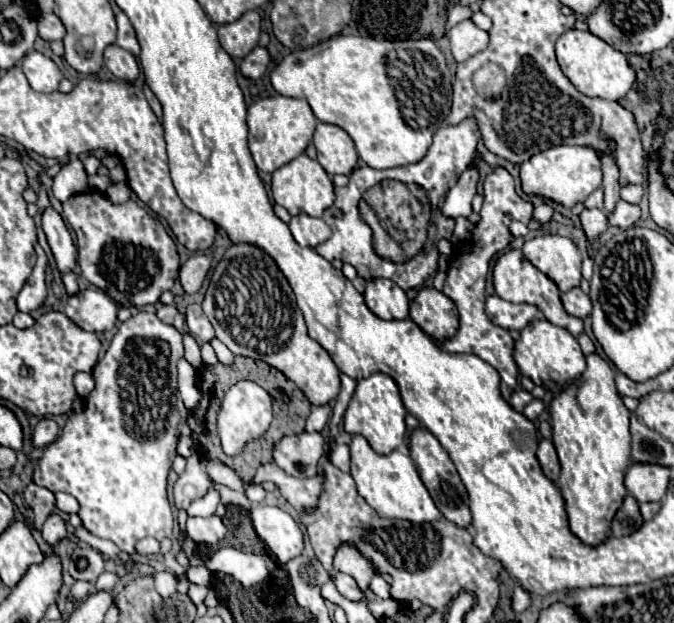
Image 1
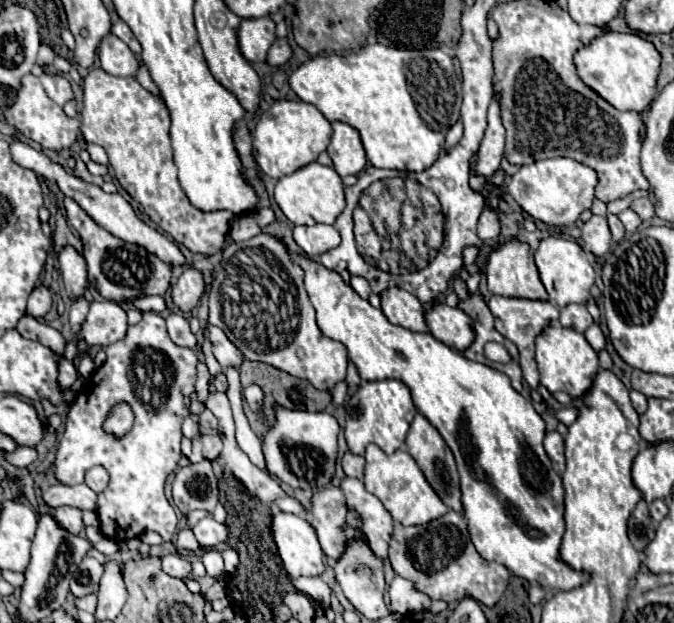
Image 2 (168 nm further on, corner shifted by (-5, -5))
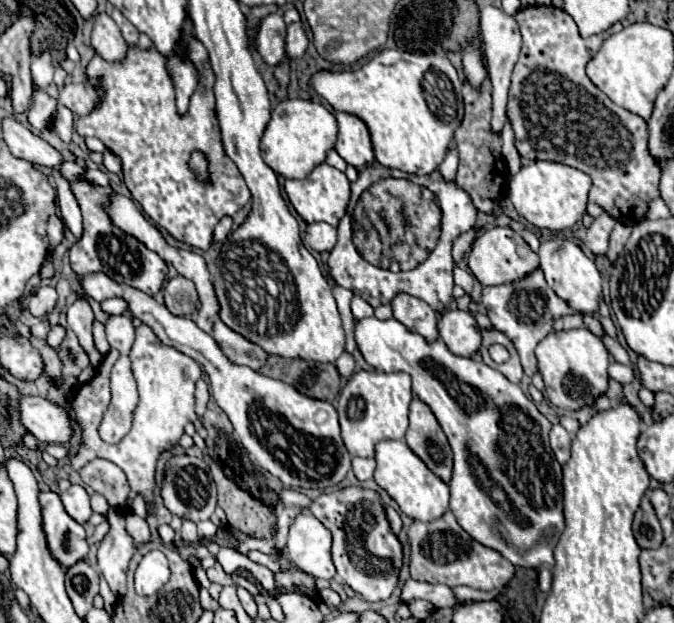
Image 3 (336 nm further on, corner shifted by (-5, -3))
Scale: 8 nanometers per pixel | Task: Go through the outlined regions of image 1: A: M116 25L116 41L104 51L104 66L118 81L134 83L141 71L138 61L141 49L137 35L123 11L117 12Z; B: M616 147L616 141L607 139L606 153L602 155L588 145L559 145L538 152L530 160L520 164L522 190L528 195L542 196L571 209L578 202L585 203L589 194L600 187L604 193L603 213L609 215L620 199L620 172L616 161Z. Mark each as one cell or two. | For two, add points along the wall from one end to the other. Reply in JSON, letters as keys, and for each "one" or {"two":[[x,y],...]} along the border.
{"A":{"two":[[114,43],[129,51],[137,59]]},"B":{"two":[[600,155],[599,161],[602,171],[600,187]]}}

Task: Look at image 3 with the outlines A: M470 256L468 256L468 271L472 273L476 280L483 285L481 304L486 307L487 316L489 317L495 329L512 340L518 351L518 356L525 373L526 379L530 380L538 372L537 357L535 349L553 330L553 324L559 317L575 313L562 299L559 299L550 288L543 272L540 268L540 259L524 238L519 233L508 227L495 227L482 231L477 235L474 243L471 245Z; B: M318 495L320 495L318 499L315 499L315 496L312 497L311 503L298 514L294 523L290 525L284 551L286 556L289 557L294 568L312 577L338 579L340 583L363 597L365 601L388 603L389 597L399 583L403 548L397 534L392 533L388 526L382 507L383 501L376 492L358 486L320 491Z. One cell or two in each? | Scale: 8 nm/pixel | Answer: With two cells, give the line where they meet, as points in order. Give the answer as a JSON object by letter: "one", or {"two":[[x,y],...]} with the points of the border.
{"A":{"two":[[539,268],[517,281],[483,287]]},"B":{"two":[[305,509],[331,535],[330,555],[336,572],[336,578]]}}

